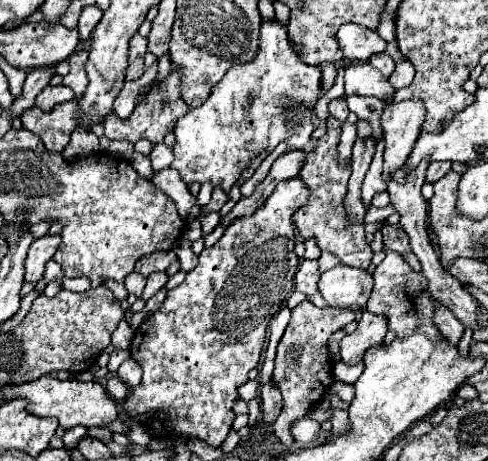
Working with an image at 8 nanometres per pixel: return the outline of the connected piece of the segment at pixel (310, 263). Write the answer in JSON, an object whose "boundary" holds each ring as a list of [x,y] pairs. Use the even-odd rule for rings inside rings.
{"boundary":[[[303,260],[295,274],[295,290],[309,296],[309,294],[317,292],[317,282],[319,282],[317,260]]]}

